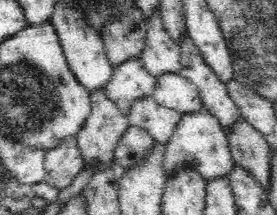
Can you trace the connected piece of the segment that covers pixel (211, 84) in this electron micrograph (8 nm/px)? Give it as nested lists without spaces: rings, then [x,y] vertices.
[[[189,36],[182,38],[180,46],[179,73],[195,84],[200,91],[203,108],[217,117],[226,133],[230,132],[241,112],[230,98],[227,86],[211,71]]]

